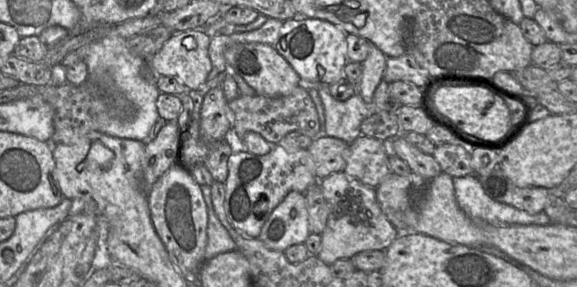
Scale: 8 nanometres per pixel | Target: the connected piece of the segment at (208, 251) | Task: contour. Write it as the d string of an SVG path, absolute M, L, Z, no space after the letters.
M202 185L201 192L208 210L207 244L204 253L204 262L206 262L220 253L235 250L236 244L216 216L211 200L211 187Z

